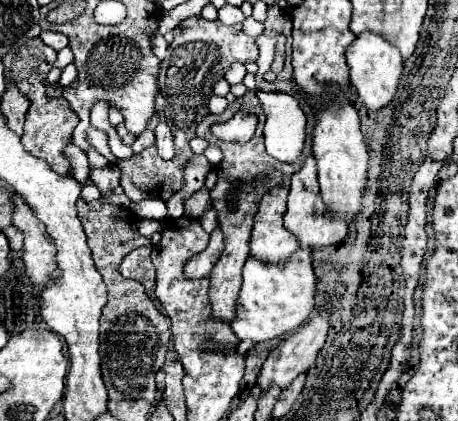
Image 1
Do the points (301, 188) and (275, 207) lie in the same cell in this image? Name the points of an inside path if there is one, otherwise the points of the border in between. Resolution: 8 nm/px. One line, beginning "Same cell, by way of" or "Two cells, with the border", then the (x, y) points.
Two cells, with the border (289, 188), (289, 195), (287, 198), (287, 211), (284, 215), (283, 222), (284, 227), (297, 239), (297, 244), (299, 245), (299, 248)

